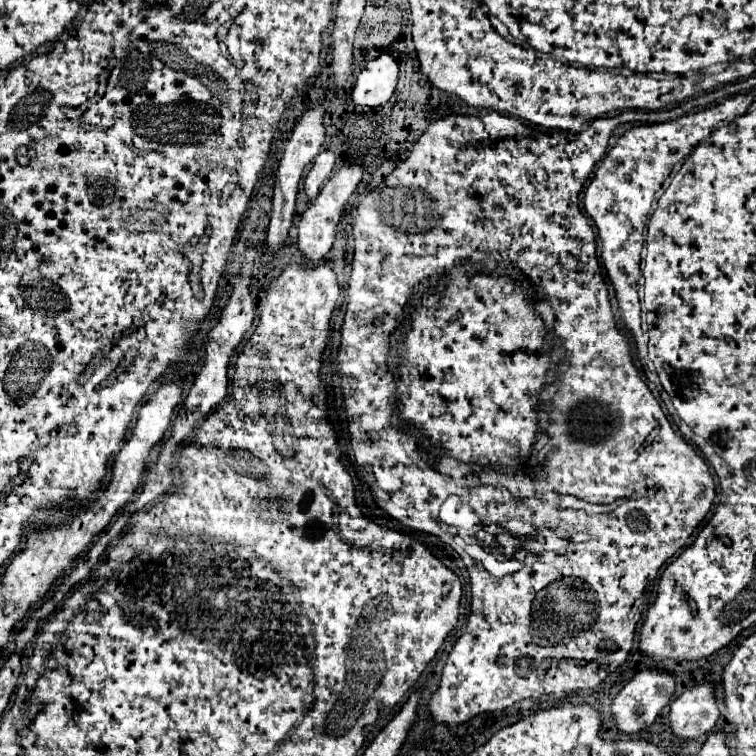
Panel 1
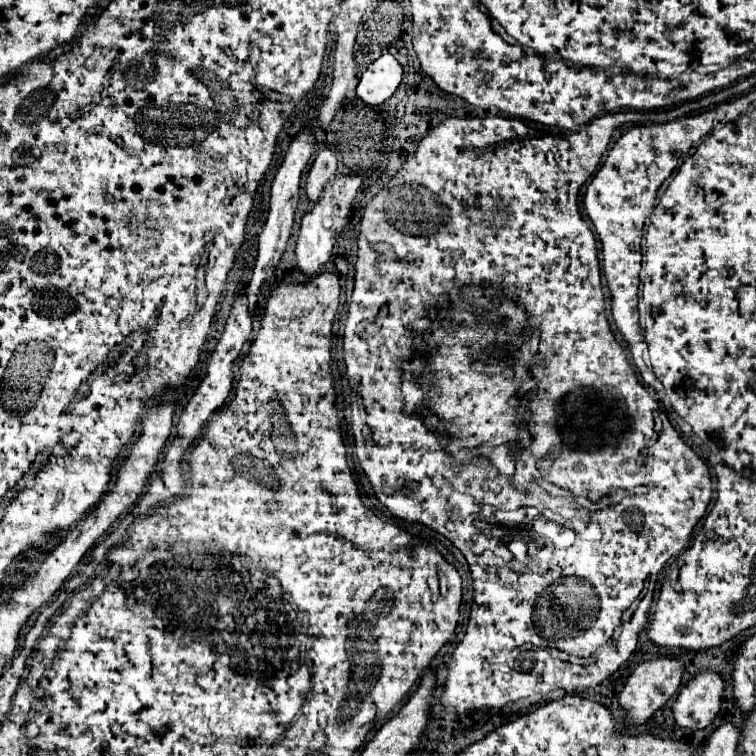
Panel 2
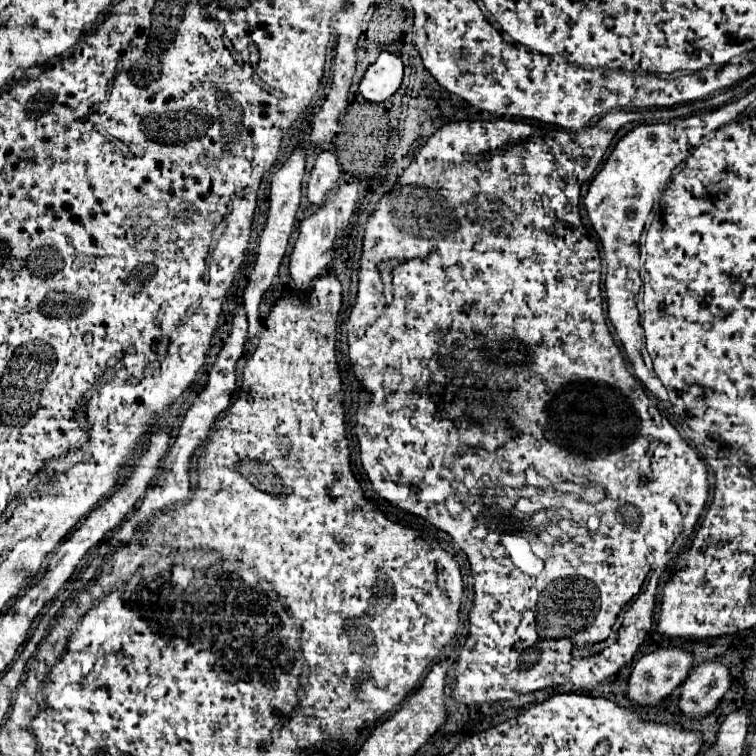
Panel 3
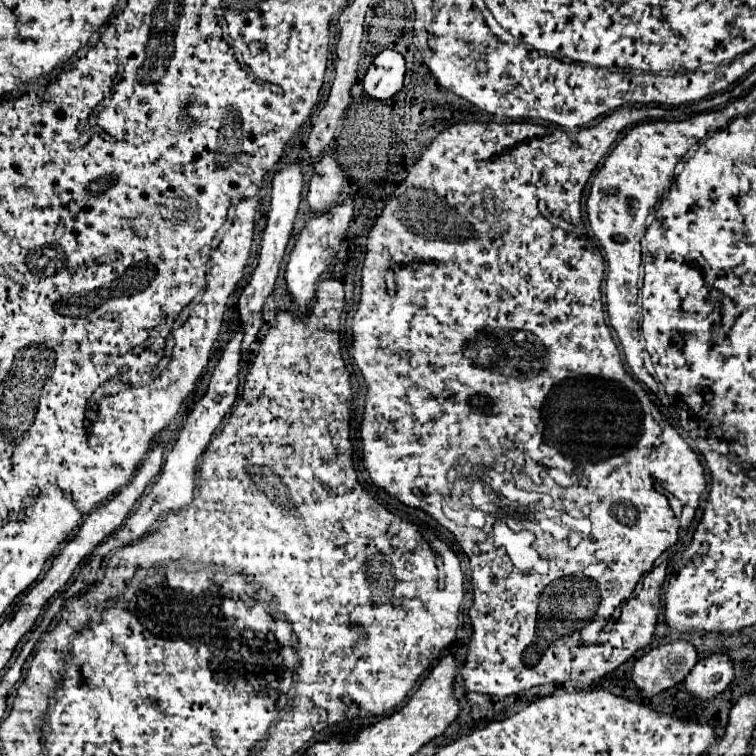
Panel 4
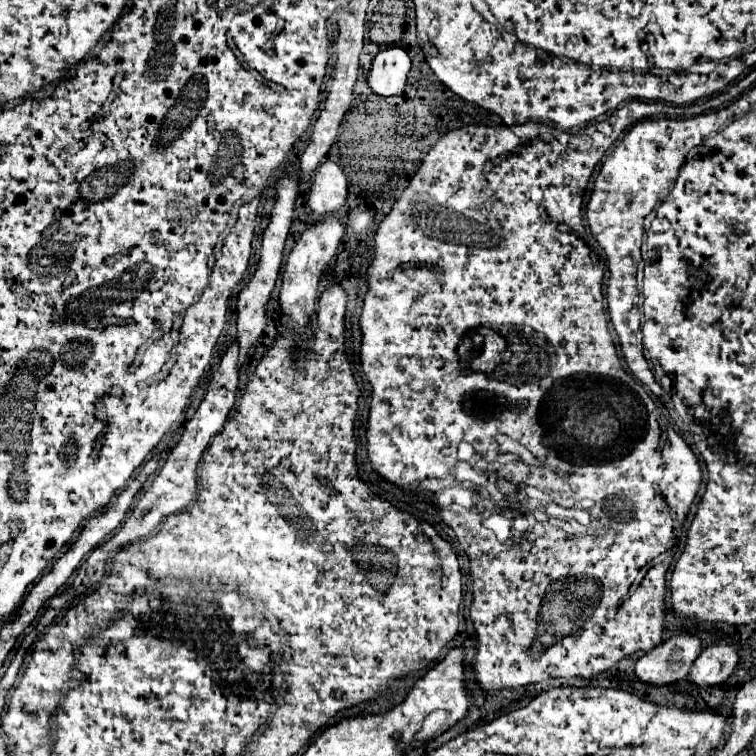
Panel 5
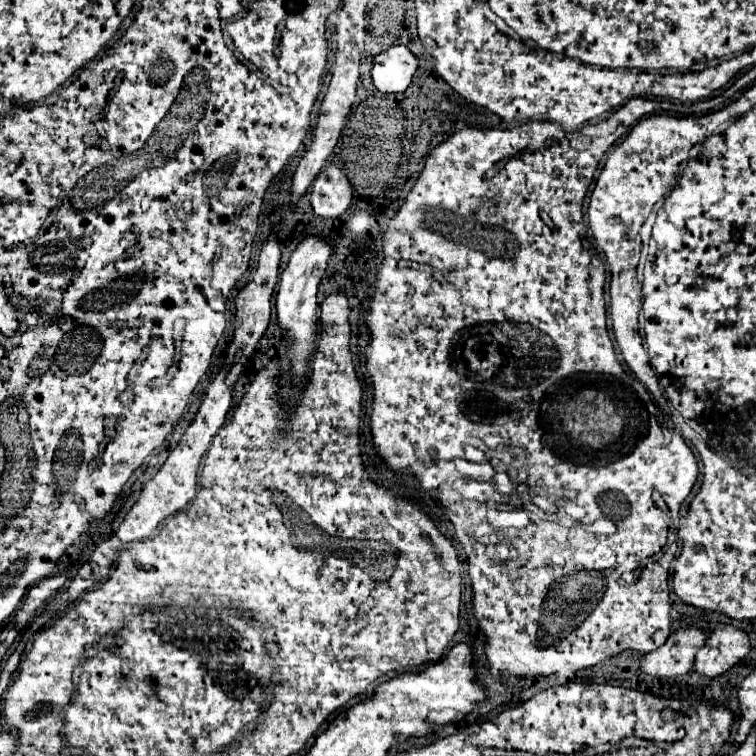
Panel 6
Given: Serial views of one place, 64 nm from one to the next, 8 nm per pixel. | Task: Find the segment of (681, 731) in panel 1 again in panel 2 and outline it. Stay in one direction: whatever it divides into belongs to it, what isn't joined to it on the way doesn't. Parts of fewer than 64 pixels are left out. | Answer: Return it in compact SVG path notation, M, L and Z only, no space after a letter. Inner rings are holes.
M698 674L680 690L676 702L672 704L676 726L686 730L708 728L720 712L722 692L724 680L718 674Z

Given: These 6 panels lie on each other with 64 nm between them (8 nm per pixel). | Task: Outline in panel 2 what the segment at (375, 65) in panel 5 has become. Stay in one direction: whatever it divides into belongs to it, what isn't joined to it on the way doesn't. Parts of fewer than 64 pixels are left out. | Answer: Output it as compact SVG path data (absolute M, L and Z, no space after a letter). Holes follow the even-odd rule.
M384 52L360 76L356 96L368 106L378 106L396 92L400 80L402 80L400 62L390 52Z

